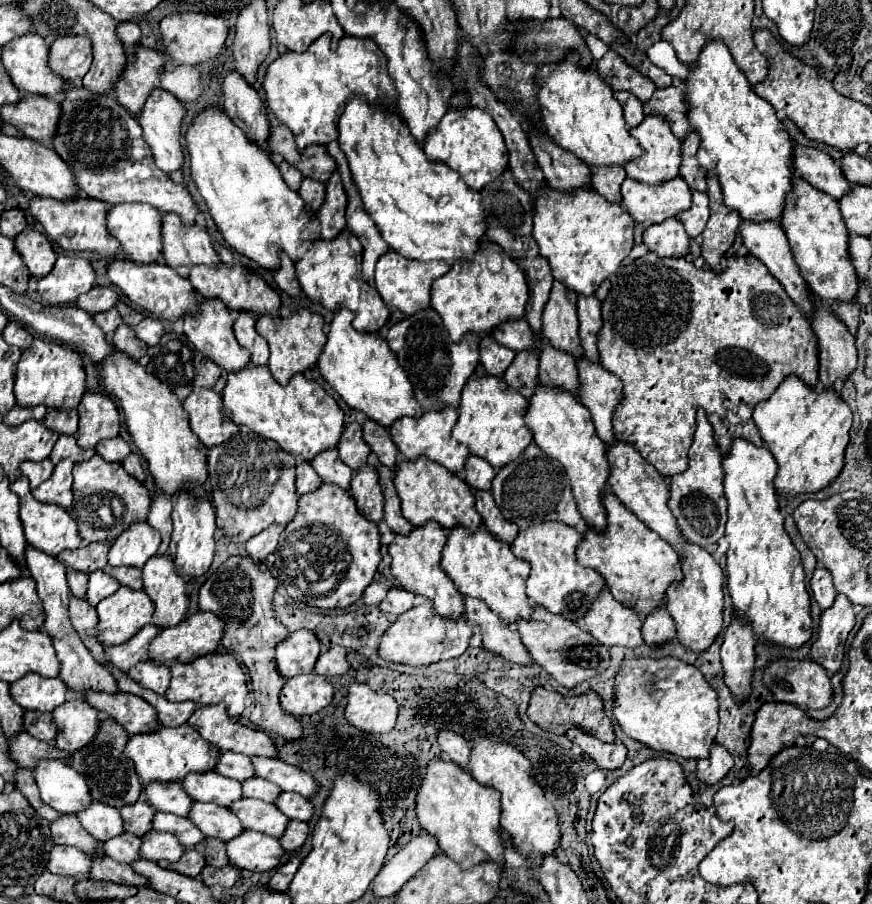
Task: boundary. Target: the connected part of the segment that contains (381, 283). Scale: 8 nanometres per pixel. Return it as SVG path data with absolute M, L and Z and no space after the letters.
M390 250L388 254L384 254L378 264L376 264L376 290L380 294L380 298L398 308L400 312L404 312L406 316L416 314L416 310L426 310L430 306L430 288L432 282L440 276L444 276L450 270L452 264L448 262L418 262L418 260L408 260L404 256L400 256L398 252Z

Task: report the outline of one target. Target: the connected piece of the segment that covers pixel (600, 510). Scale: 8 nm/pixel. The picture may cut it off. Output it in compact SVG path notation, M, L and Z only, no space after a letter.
M538 384L534 396L530 398L526 424L534 434L534 442L550 458L558 460L566 468L584 522L596 532L606 530L606 508L602 504L602 494L606 492L610 466L606 460L606 444L596 436L588 408L582 406L572 394L566 394L564 390L550 390Z

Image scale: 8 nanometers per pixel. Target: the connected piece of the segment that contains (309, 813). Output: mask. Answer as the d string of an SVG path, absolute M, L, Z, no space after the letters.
M282 792L280 798L276 800L276 806L280 810L284 810L284 814L292 820L310 820L314 816L314 808L312 802L300 794L292 794L292 792Z

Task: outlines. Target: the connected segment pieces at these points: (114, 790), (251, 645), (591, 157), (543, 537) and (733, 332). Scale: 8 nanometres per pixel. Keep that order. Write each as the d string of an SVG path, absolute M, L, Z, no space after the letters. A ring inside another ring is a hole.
M108 718L100 726L98 736L94 738L96 742L84 746L82 750L78 750L66 760L76 772L80 772L86 778L94 800L104 802L108 806L116 806L116 808L134 804L142 792L142 784L138 780L138 774L132 762L124 758L124 748L128 744L128 738L130 738L128 732L120 724L116 724L112 718Z
M232 556L228 558L214 576L210 576L200 588L200 610L212 612L220 620L224 620L224 636L220 644L238 656L238 660L248 668L252 690L254 690L254 710L250 714L250 722L260 726L262 730L270 730L274 734L284 736L286 740L296 740L302 736L302 724L296 716L286 714L280 708L280 690L286 678L278 672L274 648L282 638L288 638L286 626L278 624L274 618L272 596L276 592L276 578L270 574L264 562L254 562L250 558Z
M576 54L564 58L558 64L544 64L538 74L538 104L542 110L542 122L546 134L552 140L578 156L592 168L592 186L594 190L604 196L608 202L622 202L620 186L626 178L624 166L628 160L636 160L644 156L640 144L630 136L628 126L622 116L622 106L614 98L612 88L600 78L600 74L592 68L582 70L576 64ZM602 166L620 166L620 168L602 168Z
M542 522L522 530L510 546L512 552L518 558L524 558L532 568L526 582L526 594L534 606L542 606L550 614L560 614L570 622L584 618L588 606L596 600L596 594L606 586L596 570L584 568L576 562L576 548L580 542L582 534L576 528L566 526L564 522Z
M648 252L644 258L634 260L632 264L624 266L618 272L612 290L610 290L606 302L602 304L602 318L604 318L604 326L600 330L600 340L598 340L600 364L606 370L610 370L612 374L616 374L624 384L624 398L616 410L616 416L614 416L616 438L620 442L634 444L634 448L642 454L642 458L646 462L650 462L662 476L674 476L674 474L680 474L688 468L688 448L690 448L692 438L694 438L696 410L698 408L704 408L708 412L706 418L714 428L714 438L716 438L722 454L728 454L732 440L736 440L736 438L744 438L744 440L752 442L754 446L764 446L760 442L758 428L752 420L752 410L758 402L768 400L786 376L798 376L808 386L818 384L818 342L816 342L816 336L812 332L812 326L806 320L806 316L802 316L802 312L796 308L796 304L788 298L788 294L780 286L780 282L776 282L776 278L772 274L768 274L768 268L754 256L732 258L726 262L724 270L720 270L720 274L718 274L714 270L700 270L692 262L688 262L686 258L660 258L654 252Z

